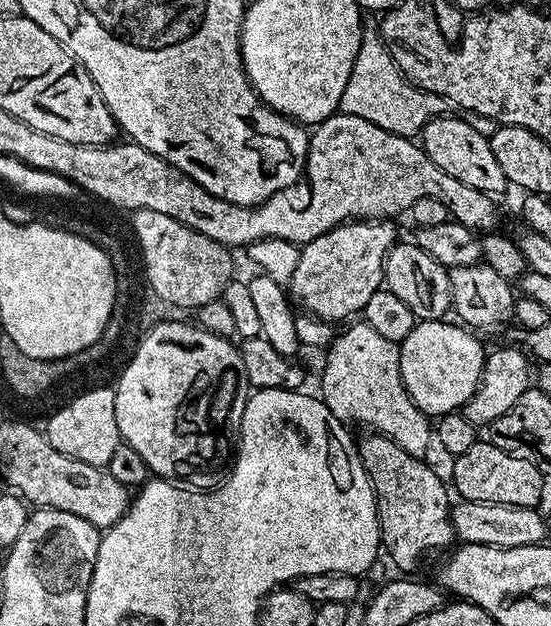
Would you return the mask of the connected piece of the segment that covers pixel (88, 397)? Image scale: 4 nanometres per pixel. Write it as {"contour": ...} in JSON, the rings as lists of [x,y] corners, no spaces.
{"contour":[[[90,388],[70,400],[47,424],[44,424],[46,441],[60,454],[68,454],[68,458],[76,458],[80,462],[88,462],[88,466],[106,468],[112,462],[112,454],[120,442],[116,426],[116,402],[114,389]]]}

